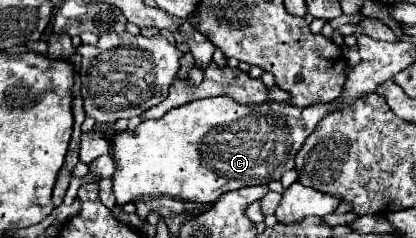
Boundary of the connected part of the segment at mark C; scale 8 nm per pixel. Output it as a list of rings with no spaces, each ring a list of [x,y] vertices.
[[[217,96],[183,104],[169,110],[163,118],[157,120],[143,120],[137,130],[115,132],[111,136],[113,162],[117,166],[113,174],[115,204],[125,206],[129,202],[153,198],[175,198],[181,202],[217,202],[217,198],[225,192],[279,180],[285,170],[291,170],[295,166],[293,158],[303,146],[305,138],[325,116],[335,112],[337,106],[339,104],[321,102],[315,106],[297,108],[271,100],[265,104],[241,106],[233,98]]]

